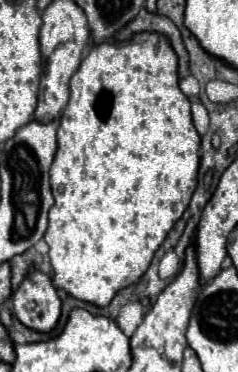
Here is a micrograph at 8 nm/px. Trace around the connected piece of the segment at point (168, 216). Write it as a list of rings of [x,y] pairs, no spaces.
[[[142,32],[134,36],[130,42],[122,44],[100,44],[92,46],[88,56],[82,60],[78,72],[70,80],[70,102],[62,110],[60,118],[60,128],[58,128],[58,152],[54,156],[52,168],[50,168],[50,184],[52,184],[52,194],[54,194],[54,206],[50,208],[48,214],[48,230],[44,234],[44,240],[48,244],[48,258],[50,266],[54,270],[52,284],[56,290],[64,290],[68,296],[94,304],[98,308],[104,308],[112,302],[112,298],[124,290],[130,284],[136,284],[140,276],[148,270],[154,252],[158,246],[164,242],[176,220],[184,214],[188,208],[188,202],[192,198],[192,192],[196,188],[196,174],[198,174],[198,148],[200,148],[200,136],[192,124],[190,116],[190,100],[180,92],[178,88],[178,58],[174,50],[168,46],[168,40],[160,34],[150,34]]]

